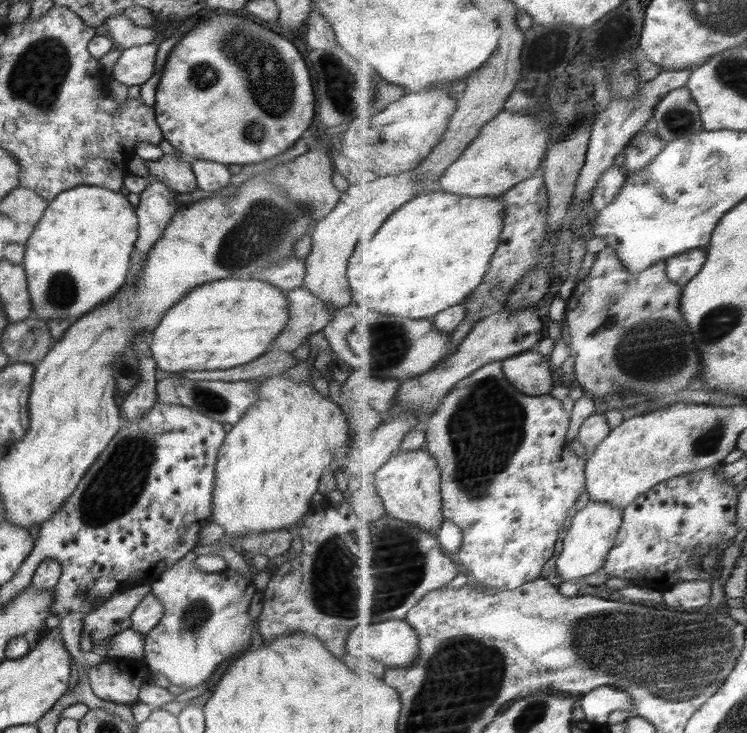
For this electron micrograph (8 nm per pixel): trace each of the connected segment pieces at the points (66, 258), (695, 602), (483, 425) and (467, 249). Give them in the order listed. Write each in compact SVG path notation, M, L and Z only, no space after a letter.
M74 186L52 199L24 245L23 264L31 310L40 321L76 320L106 304L127 284L130 257L138 238L136 207L122 193L101 186Z
M692 580L678 583L665 592L665 602L670 608L693 611L706 606L710 601L712 581Z
M492 361L480 370L465 378L456 386L456 389L444 400L438 411L430 418L428 432L427 448L428 452L438 459L440 468L443 470L443 499L444 514L463 529L465 539L464 546L456 554L457 561L462 565L465 571L472 579L471 584L480 588L480 590L502 591L516 590L521 586L527 585L541 577L544 567L552 559L556 552L556 542L560 540L560 530L566 529L570 516L570 508L576 506L580 496L586 492L586 462L576 462L576 466L566 468L564 452L568 444L568 432L570 432L570 422L572 422L572 413L566 410L562 400L554 398L551 394L543 396L528 396L519 391L514 384L510 382L504 368L504 361Z
M437 189L433 193L423 193L400 207L386 221L386 224L384 224L380 232L376 234L370 243L368 241L362 241L355 246L346 269L346 277L352 293L352 301L357 307L362 309L372 308L372 311L410 319L435 318L438 314L444 313L444 310L452 309L453 306L464 303L468 297L472 296L472 293L483 285L487 277L488 269L491 268L492 260L495 258L496 252L499 250L500 243L503 240L504 221L506 221L506 214L504 214L504 202L502 202L501 197L486 196L484 198L470 198L441 189Z

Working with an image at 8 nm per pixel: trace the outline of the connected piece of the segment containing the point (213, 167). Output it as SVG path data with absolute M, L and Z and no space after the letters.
M191 159L190 162L199 190L220 191L229 186L232 174L228 165L204 159Z

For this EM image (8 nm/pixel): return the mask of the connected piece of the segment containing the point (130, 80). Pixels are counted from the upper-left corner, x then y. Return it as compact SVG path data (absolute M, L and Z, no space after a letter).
M152 43L122 49L122 54L107 79L116 79L128 86L144 84L156 70L154 62L158 49L159 46Z

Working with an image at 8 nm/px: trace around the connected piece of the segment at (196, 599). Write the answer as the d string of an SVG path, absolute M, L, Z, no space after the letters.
M186 553L184 557L170 565L166 570L159 572L159 577L150 582L151 592L164 606L162 618L156 626L144 637L144 650L141 662L151 671L151 675L160 672L166 676L171 684L180 686L184 690L194 690L204 684L216 666L230 656L237 656L240 650L248 648L252 630L256 630L255 620L250 620L248 610L252 596L257 589L253 580L238 574L235 570L226 567L218 572L208 573L200 567L194 566L193 555Z

